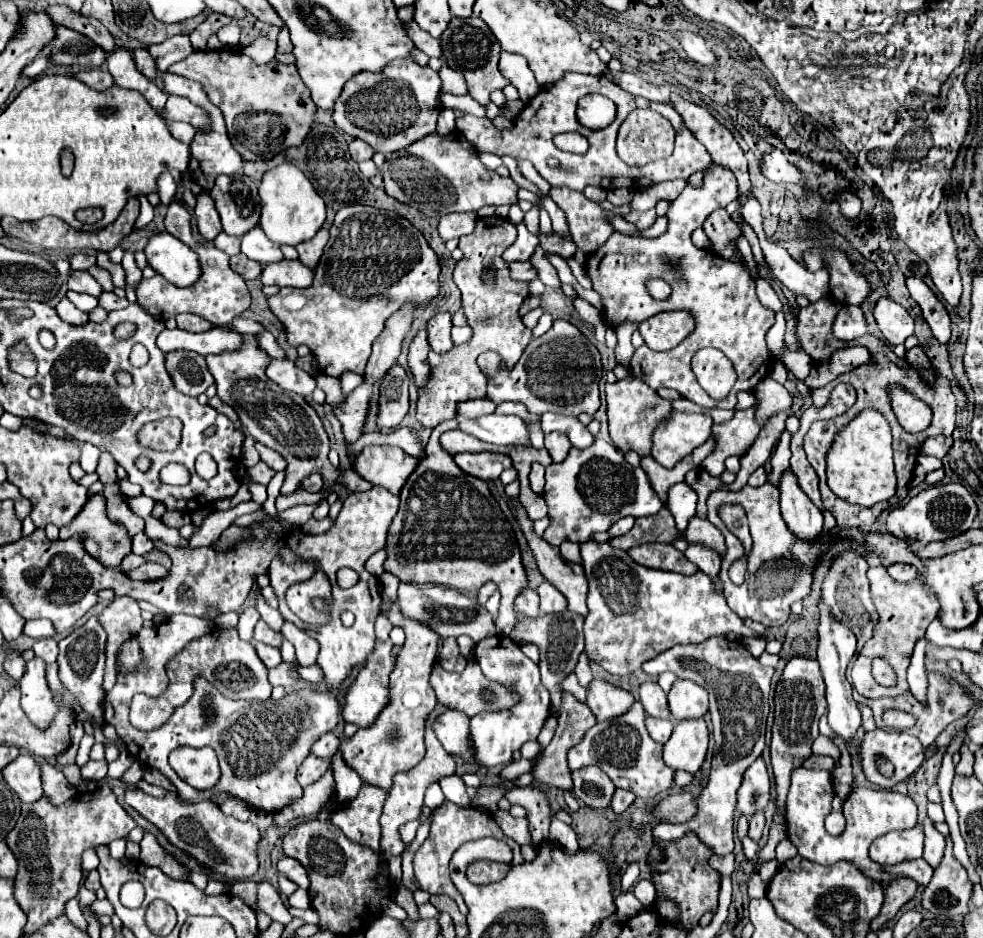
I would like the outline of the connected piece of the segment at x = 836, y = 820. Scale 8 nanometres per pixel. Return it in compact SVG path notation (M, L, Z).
M832 811L828 817L826 817L826 831L830 835L840 835L844 831L844 815L840 811Z

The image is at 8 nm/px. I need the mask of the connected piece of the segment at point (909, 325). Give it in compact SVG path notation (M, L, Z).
M882 297L876 303L874 319L876 319L886 343L892 347L904 343L908 337L914 335L914 319L900 303L892 301L890 297Z

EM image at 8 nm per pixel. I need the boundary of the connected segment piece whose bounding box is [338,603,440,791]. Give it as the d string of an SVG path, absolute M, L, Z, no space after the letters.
M396 603L388 611L387 617L405 631L405 642L396 657L396 667L390 675L390 703L378 715L376 723L368 729L358 729L354 737L340 741L340 755L348 767L358 771L362 783L382 787L390 791L392 777L398 771L410 771L424 757L424 717L430 715L436 707L436 695L428 683L430 669L436 657L436 643L440 637L434 631L428 631L424 623L416 623L416 619L404 619L400 607Z

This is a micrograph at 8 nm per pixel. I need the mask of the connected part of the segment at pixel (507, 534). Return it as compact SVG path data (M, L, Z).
M430 439L424 457L420 459L416 471L408 477L400 491L400 509L388 529L386 539L386 561L384 569L396 575L404 583L418 583L418 585L444 585L454 587L460 593L476 593L480 585L486 581L494 581L502 593L500 611L495 620L497 635L508 637L512 627L516 625L516 611L514 599L526 587L526 571L520 559L520 549L512 531L512 525L504 517L500 505L492 497L486 481L480 481L456 467L454 459L440 449L438 441Z

